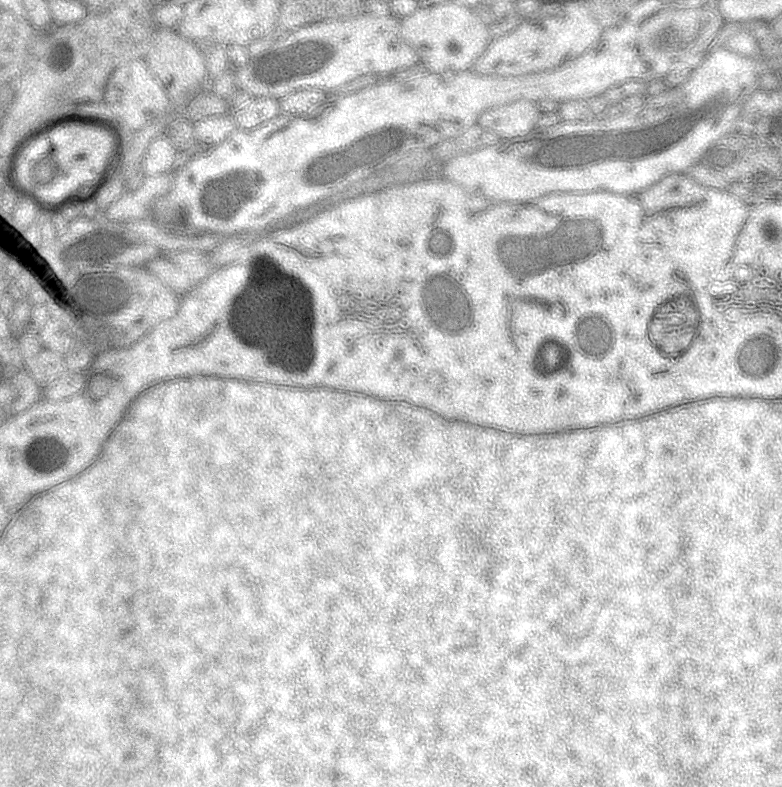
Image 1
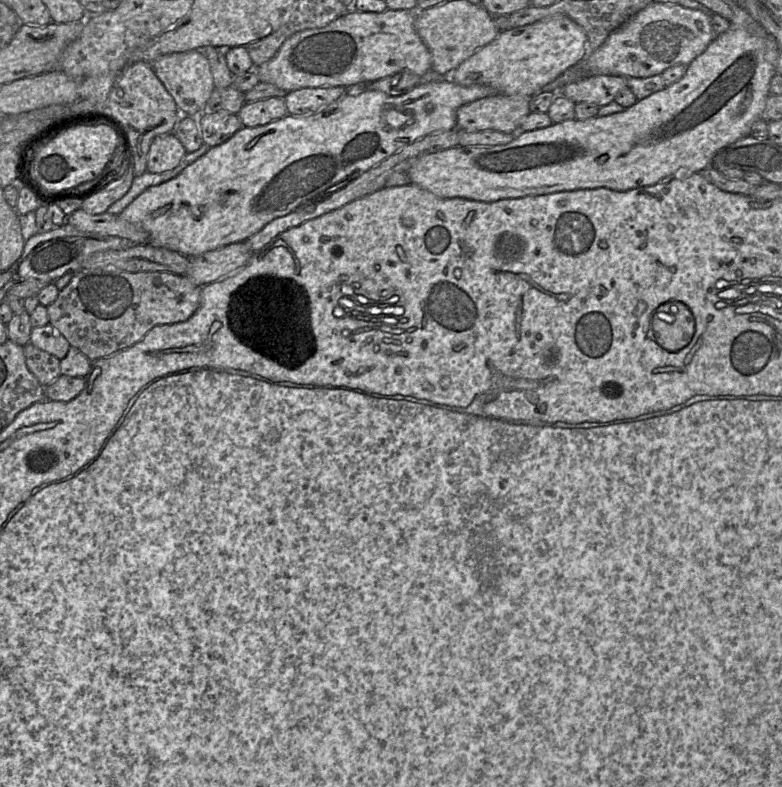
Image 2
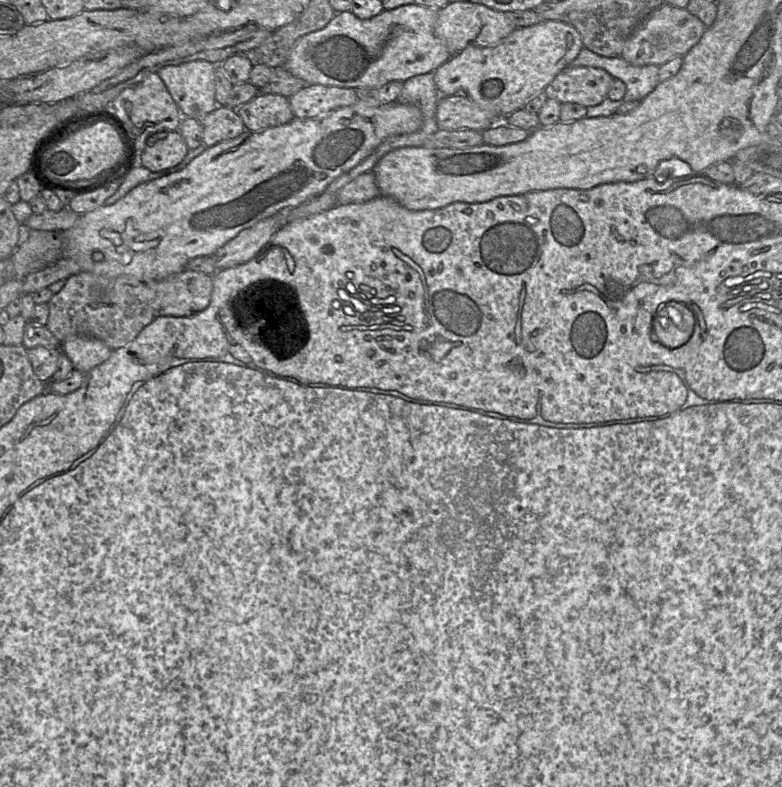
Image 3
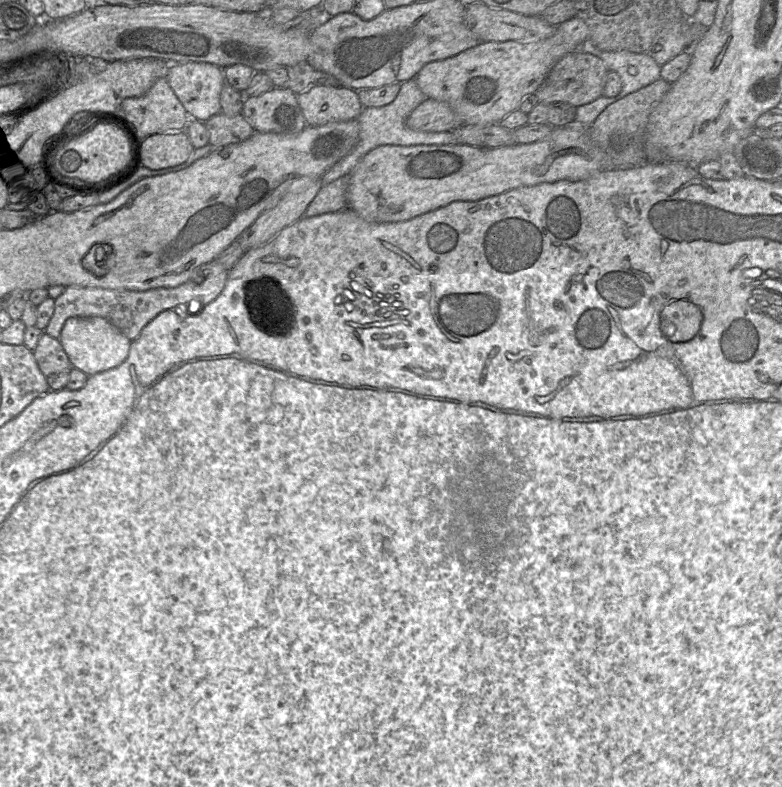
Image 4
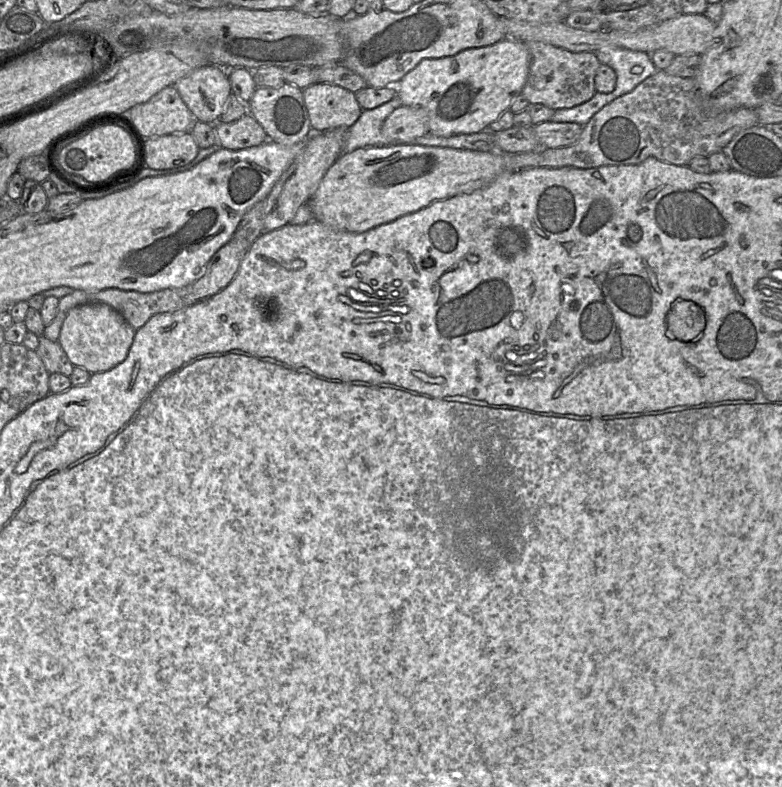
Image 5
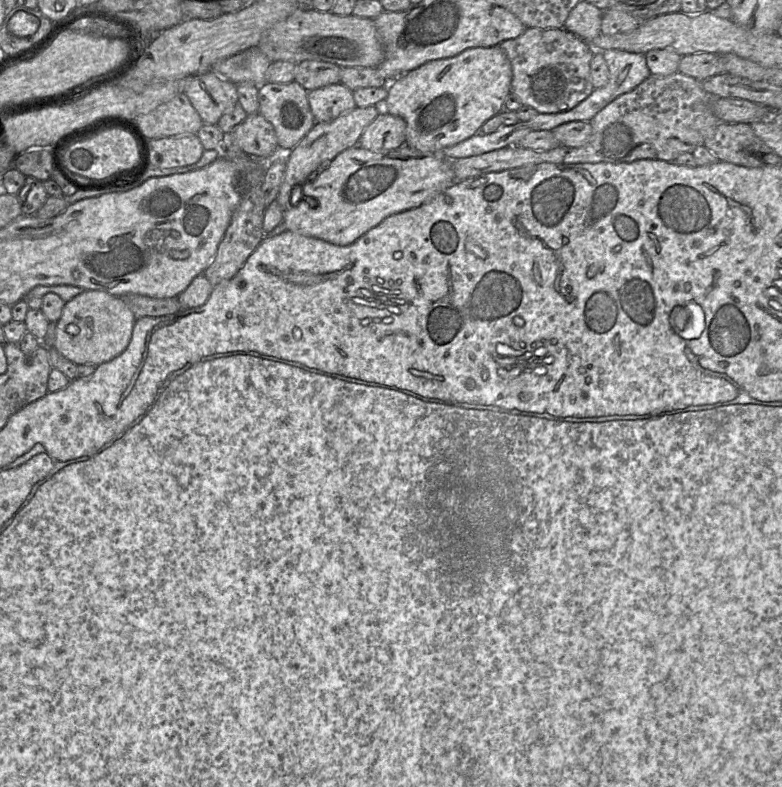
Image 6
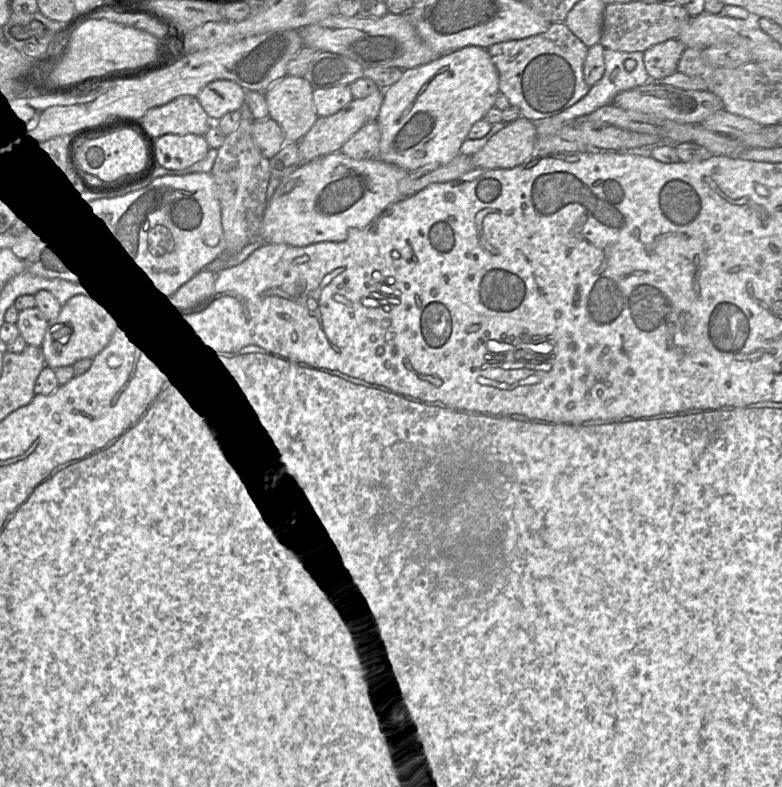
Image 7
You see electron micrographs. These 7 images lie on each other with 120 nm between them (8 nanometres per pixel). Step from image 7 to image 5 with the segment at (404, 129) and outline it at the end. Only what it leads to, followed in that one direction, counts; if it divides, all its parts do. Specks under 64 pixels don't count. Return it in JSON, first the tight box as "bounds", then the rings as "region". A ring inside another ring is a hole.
{"bounds":[396,38,530,137],"region":[[[504,38],[492,45],[468,48],[453,56],[421,60],[396,86],[402,106],[423,108],[429,116],[429,134],[450,137],[487,130],[489,125],[509,110],[527,81],[530,54],[524,42]]]}

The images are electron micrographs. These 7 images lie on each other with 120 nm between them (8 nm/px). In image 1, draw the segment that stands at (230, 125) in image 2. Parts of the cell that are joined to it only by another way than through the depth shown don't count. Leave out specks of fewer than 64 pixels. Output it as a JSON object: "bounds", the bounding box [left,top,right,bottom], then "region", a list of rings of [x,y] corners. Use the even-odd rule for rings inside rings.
{"bounds":[193,114,238,147],"region":[[[231,114],[210,116],[193,124],[198,143],[209,147],[221,144],[238,127]]]}

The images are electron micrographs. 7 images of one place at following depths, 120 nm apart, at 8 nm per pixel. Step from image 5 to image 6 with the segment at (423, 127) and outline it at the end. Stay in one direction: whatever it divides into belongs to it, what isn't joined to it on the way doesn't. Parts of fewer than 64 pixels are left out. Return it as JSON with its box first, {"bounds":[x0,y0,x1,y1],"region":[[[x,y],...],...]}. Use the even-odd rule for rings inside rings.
{"bounds":[358,112,406,152],"region":[[[381,112],[363,131],[358,146],[371,152],[389,152],[405,145],[406,122]]]}

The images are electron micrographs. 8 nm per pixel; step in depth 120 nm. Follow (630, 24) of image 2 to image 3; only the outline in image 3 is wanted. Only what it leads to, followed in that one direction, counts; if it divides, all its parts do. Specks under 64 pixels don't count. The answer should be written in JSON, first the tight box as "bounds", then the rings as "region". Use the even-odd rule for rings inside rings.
{"bounds":[621,3,707,66],"region":[[[664,3],[651,13],[626,41],[621,58],[636,66],[661,66],[676,57],[683,57],[702,38],[707,27],[687,11]]]}

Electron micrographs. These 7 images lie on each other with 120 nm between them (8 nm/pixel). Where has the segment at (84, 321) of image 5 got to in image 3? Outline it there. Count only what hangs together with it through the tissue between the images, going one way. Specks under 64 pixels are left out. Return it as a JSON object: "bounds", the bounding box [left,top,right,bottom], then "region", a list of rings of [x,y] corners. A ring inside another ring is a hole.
{"bounds":[61,337,112,374],"region":[[[69,337],[61,343],[61,351],[66,354],[74,369],[83,374],[105,362],[112,350],[101,340],[89,337]]]}

